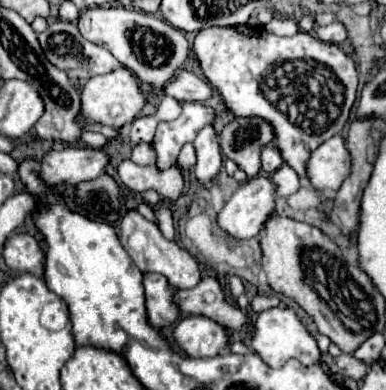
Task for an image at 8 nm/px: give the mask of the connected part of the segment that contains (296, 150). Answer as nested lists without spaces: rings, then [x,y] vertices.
[[[262,25],[248,27],[210,27],[200,29],[194,39],[194,53],[208,83],[218,91],[222,103],[234,117],[262,117],[274,129],[274,149],[282,153],[300,179],[306,179],[306,157],[322,141],[338,135],[350,117],[350,109],[358,91],[358,69],[354,59],[342,51],[340,45],[320,41],[310,33],[296,33],[294,37],[278,37],[268,33]]]

